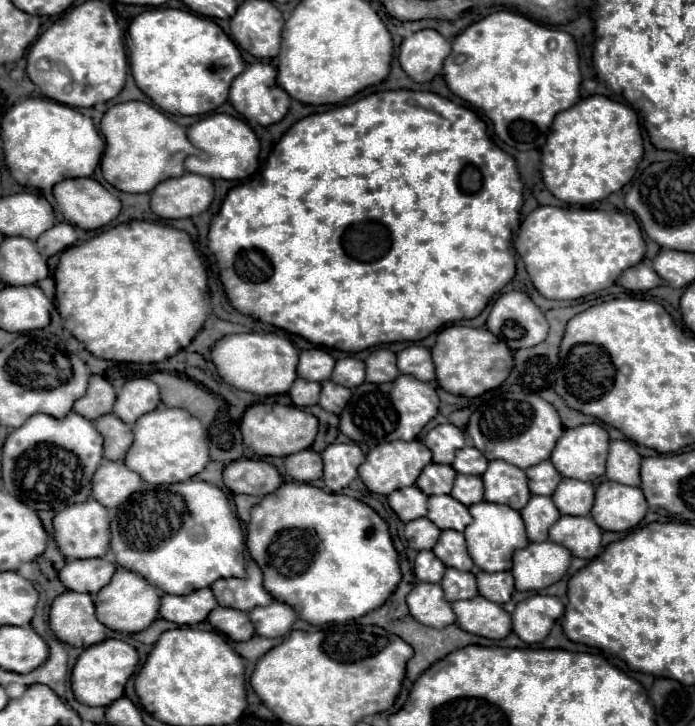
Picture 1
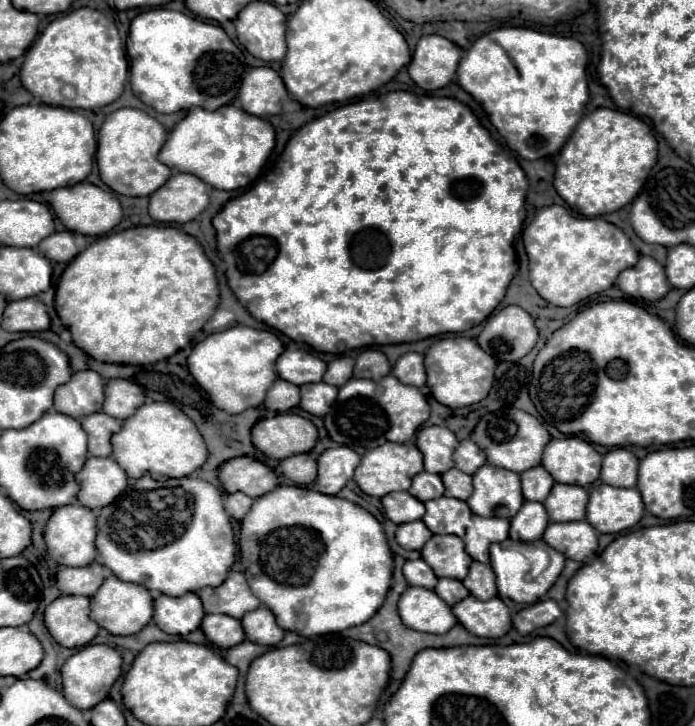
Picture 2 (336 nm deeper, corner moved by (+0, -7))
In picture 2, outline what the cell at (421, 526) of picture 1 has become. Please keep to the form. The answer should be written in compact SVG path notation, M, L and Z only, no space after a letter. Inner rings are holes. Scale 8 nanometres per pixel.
M422 520L400 524L398 530L396 530L396 542L404 550L420 550L430 540L430 536L432 534L430 534L430 530L426 528L426 524Z

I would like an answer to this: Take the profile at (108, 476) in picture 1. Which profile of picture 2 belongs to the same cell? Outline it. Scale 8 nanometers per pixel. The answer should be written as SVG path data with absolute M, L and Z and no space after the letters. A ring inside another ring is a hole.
M86 458L86 466L78 472L80 490L76 494L78 502L86 508L104 508L128 484L126 472L114 462L114 458Z

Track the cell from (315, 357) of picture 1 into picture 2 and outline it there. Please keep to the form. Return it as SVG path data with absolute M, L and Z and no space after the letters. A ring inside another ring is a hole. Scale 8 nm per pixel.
M284 350L276 360L276 372L282 380L302 386L308 382L320 382L326 372L326 362L310 350Z

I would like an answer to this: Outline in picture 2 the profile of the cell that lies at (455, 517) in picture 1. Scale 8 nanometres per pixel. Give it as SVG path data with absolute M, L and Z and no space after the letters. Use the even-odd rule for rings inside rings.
M442 496L426 502L426 514L422 520L432 530L432 534L454 534L464 538L470 518L472 512L466 502Z

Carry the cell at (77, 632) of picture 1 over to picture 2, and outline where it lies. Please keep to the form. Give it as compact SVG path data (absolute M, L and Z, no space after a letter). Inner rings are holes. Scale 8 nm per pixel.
M58 596L48 604L44 624L52 638L66 648L82 648L98 632L98 624L90 618L90 600L86 596Z

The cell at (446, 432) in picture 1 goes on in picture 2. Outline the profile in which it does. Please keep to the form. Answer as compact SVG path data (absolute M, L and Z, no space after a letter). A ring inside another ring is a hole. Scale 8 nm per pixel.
M446 426L420 428L416 436L416 446L424 454L426 472L444 474L454 466L452 454L458 446L458 440Z

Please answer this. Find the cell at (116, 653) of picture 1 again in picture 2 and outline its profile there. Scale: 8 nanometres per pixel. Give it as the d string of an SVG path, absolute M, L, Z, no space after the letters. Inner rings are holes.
M88 644L64 662L60 670L62 672L62 692L72 706L80 710L90 710L108 696L112 684L120 676L120 670L122 670L122 658L114 648L106 644Z

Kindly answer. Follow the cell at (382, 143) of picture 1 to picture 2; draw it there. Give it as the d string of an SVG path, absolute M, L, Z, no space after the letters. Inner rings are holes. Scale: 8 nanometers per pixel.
M396 90L384 96L374 96L366 100L358 100L352 104L344 104L336 110L330 110L322 118L316 118L304 124L286 144L275 167L260 178L250 190L232 198L222 212L212 220L216 230L217 248L222 253L235 251L240 242L250 236L270 236L278 242L278 254L272 264L260 272L248 273L241 271L233 253L223 257L226 263L228 285L236 298L256 320L268 324L270 328L280 330L288 338L296 342L304 342L320 352L342 354L346 350L364 348L364 346L384 346L384 344L400 344L400 342L416 342L433 336L461 333L474 324L486 320L492 310L502 302L506 288L514 274L518 272L516 252L514 252L515 236L522 233L524 222L524 198L528 190L528 178L514 156L506 154L502 146L498 146L490 132L478 122L474 112L454 100L454 98L438 98L438 96L416 96L412 92Z

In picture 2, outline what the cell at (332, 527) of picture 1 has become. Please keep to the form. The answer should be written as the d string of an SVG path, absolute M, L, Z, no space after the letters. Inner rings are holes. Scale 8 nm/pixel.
M276 486L270 494L264 494L262 498L256 498L250 512L242 518L240 522L240 558L242 558L242 566L246 572L246 580L250 582L250 590L254 592L254 596L266 604L278 618L278 626L282 626L284 630L292 630L300 636L322 636L322 634L334 634L334 632L342 632L346 628L352 626L360 626L364 622L368 622L376 610L382 606L386 592L390 588L390 578L392 578L392 552L388 548L386 542L386 534L380 526L380 522L362 506L338 498L338 496L328 496L328 494L320 494L316 490L310 488L300 488L300 486Z

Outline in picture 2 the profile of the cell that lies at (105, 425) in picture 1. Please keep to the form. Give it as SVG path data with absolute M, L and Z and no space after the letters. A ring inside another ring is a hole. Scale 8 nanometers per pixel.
M104 412L88 414L80 422L88 434L88 452L92 456L110 456L112 454L110 436L122 428L122 422L118 418L110 418Z

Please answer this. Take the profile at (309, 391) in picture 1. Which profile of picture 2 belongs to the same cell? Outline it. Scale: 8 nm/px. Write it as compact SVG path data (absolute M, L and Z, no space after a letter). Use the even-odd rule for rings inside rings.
M278 378L266 394L264 408L274 410L274 412L288 412L296 408L298 404L300 404L300 388Z

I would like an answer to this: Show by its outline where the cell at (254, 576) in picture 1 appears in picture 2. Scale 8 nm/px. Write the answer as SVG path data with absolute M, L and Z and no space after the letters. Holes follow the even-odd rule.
M230 570L226 582L216 588L202 588L198 592L202 598L206 614L226 614L232 618L242 618L242 614L256 610L260 606L258 598L254 598L246 578L242 572Z

